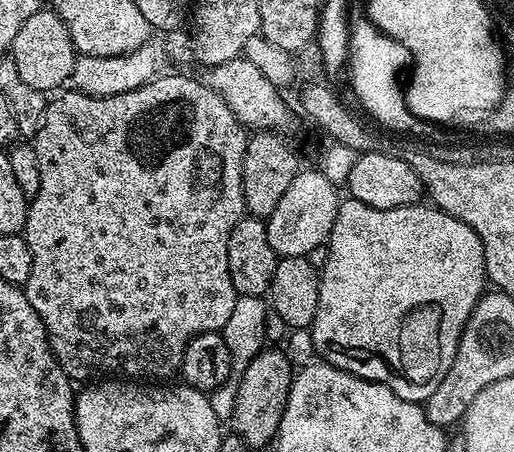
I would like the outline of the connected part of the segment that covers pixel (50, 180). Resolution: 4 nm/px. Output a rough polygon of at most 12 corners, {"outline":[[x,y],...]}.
{"outline":[[207,81],[60,92],[22,287],[73,380],[172,380],[238,297]]}

